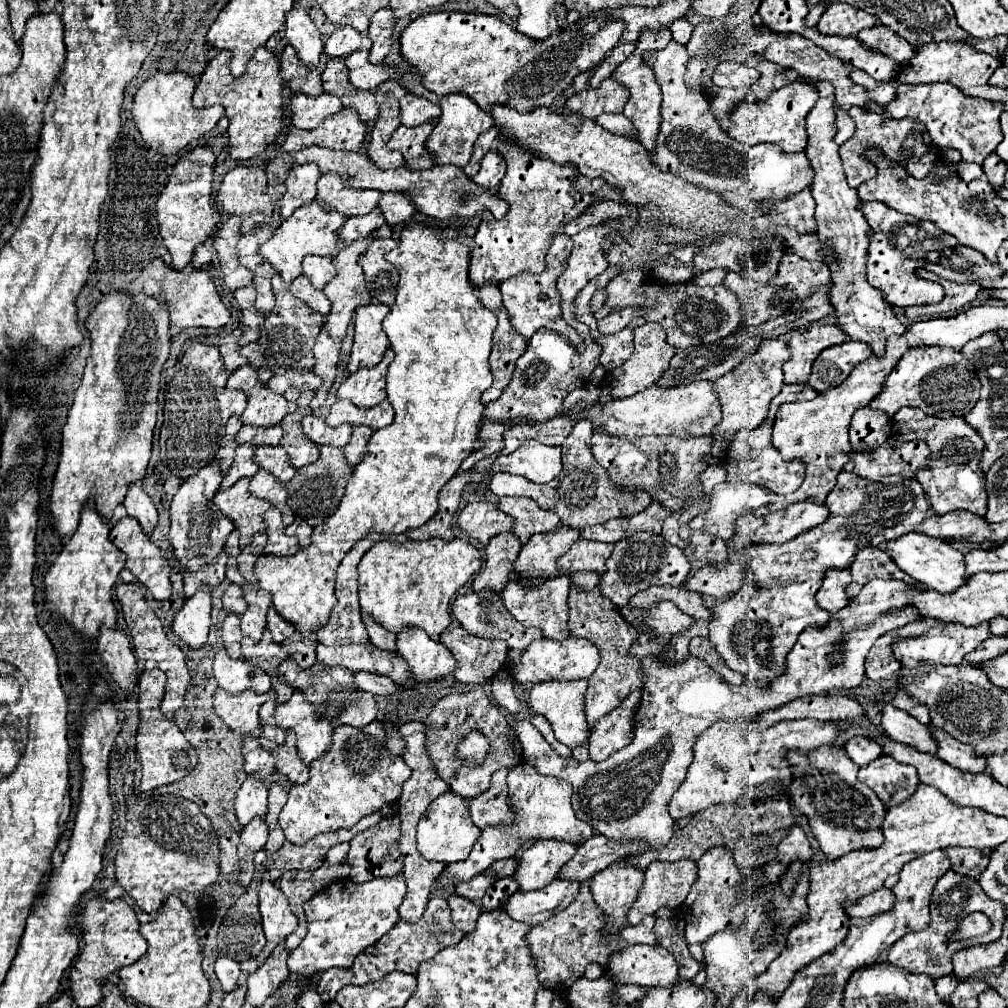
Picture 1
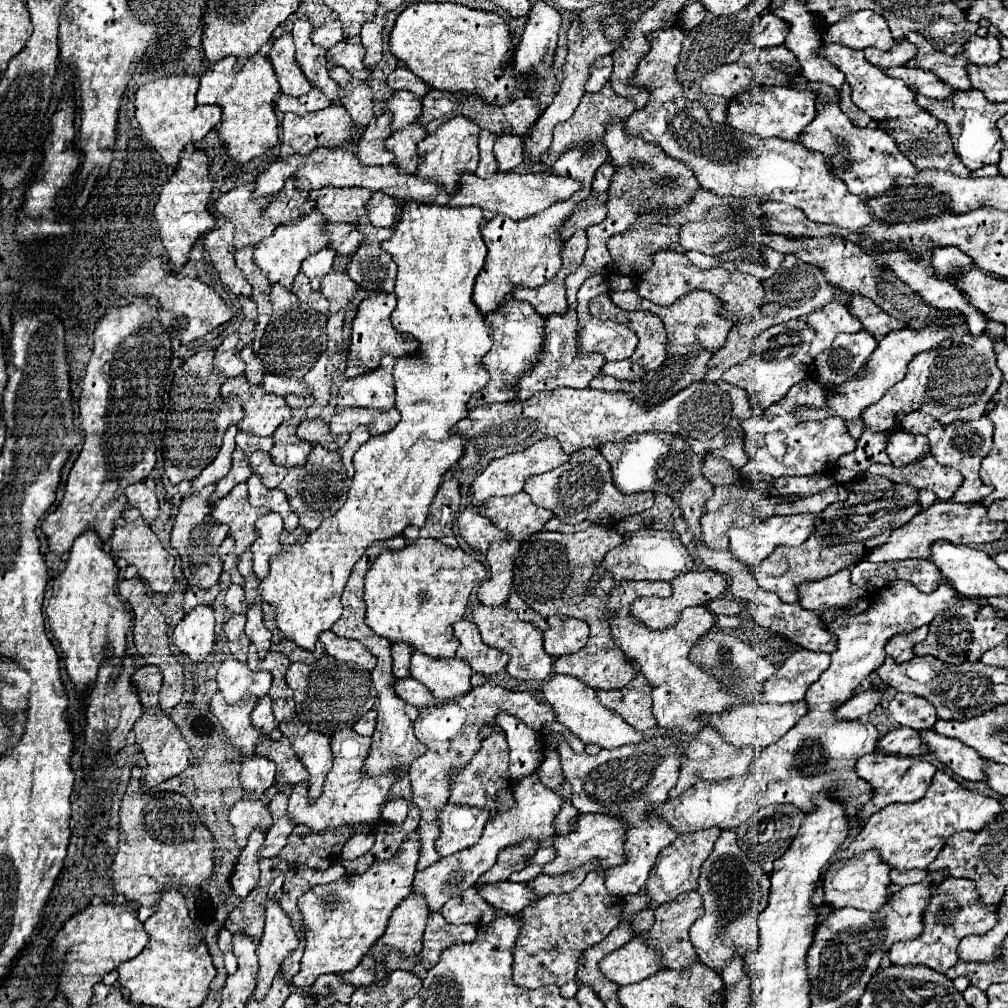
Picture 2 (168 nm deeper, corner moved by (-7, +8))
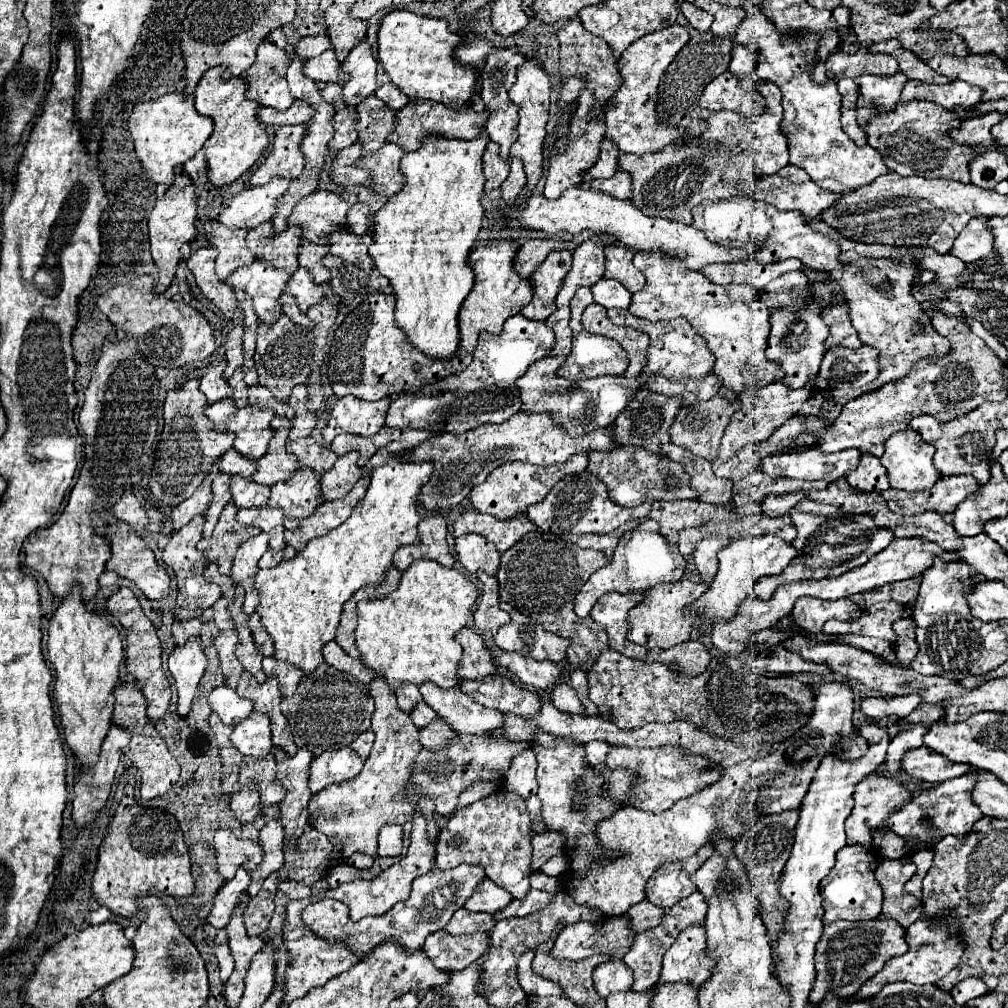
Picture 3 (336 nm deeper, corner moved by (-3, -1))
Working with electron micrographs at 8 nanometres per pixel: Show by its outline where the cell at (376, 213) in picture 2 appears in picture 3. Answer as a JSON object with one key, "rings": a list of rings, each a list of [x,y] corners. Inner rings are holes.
{"rings":[[[357,202],[351,206],[349,210],[349,230],[357,236],[361,234],[367,234],[371,230],[371,224],[373,224],[373,214],[369,210],[369,204],[363,204],[363,202]]]}

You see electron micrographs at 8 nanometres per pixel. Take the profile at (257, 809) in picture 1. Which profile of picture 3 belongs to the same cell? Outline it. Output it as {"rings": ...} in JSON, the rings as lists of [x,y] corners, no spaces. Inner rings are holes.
{"rings":[[[219,828],[215,832],[215,850],[217,850],[217,866],[225,880],[233,878],[237,868],[245,866],[245,870],[253,870],[263,858],[263,848],[259,842],[249,838],[239,838],[229,828]]]}

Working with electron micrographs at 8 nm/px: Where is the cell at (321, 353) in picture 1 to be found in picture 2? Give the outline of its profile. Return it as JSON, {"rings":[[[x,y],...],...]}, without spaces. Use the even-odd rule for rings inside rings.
{"rings":[[[321,355],[319,361],[309,369],[309,373],[303,377],[305,383],[309,385],[315,403],[307,409],[307,419],[315,419],[321,415],[323,407],[329,403],[329,387],[331,387],[331,377],[327,377],[327,355]]]}

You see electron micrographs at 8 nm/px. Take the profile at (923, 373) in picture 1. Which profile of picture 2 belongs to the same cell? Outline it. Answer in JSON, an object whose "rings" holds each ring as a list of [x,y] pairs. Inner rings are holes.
{"rings":[[[969,329],[953,331],[945,343],[929,351],[919,353],[911,359],[903,381],[895,383],[885,395],[873,405],[861,411],[863,425],[867,429],[877,429],[877,433],[895,431],[901,419],[911,411],[931,413],[941,423],[953,421],[973,421],[985,411],[985,405],[1001,385],[1001,371],[995,363],[995,349],[989,337],[971,335]]]}

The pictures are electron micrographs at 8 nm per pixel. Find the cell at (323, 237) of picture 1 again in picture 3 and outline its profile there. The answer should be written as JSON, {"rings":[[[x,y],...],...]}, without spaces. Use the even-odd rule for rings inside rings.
{"rings":[[[255,260],[237,268],[225,282],[229,286],[245,290],[253,298],[259,322],[271,324],[281,316],[279,296],[285,292],[289,270],[275,268],[265,260]]]}

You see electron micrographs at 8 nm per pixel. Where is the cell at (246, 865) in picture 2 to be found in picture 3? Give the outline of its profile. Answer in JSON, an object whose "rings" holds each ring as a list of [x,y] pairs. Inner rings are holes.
{"rings":[[[239,868],[235,878],[225,882],[221,886],[221,890],[217,892],[215,896],[215,902],[213,902],[213,910],[207,918],[207,922],[215,928],[225,928],[227,922],[231,920],[235,908],[239,906],[241,898],[243,898],[243,892],[247,890],[251,878],[249,878],[249,872],[245,868]]]}

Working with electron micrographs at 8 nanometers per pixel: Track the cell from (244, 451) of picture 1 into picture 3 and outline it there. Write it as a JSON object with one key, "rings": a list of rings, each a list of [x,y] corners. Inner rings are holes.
{"rings":[[[217,474],[213,480],[213,500],[209,504],[209,510],[205,514],[205,530],[203,536],[209,536],[217,524],[217,518],[221,514],[221,510],[225,508],[225,504],[231,500],[231,490],[229,490],[229,482],[231,482],[231,474]]]}

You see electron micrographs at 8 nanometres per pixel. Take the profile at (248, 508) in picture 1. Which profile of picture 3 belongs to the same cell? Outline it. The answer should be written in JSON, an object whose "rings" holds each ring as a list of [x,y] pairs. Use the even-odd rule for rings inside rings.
{"rings":[[[231,500],[223,508],[211,538],[201,538],[201,542],[197,546],[201,550],[205,550],[207,552],[207,560],[209,562],[217,562],[221,574],[227,574],[227,576],[231,574],[233,556],[235,556],[237,548],[241,546],[241,542],[245,542],[245,538],[251,538],[251,536],[261,532],[259,528],[239,524],[235,516],[237,516],[237,506]]]}

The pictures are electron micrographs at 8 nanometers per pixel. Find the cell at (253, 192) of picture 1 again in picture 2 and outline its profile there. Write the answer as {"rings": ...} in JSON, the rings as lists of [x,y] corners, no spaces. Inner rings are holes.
{"rings":[[[245,183],[213,201],[213,209],[231,219],[235,225],[235,249],[257,245],[261,239],[269,237],[275,231],[275,225],[263,217],[263,211],[269,205],[271,197],[253,199],[251,193],[253,183]]]}

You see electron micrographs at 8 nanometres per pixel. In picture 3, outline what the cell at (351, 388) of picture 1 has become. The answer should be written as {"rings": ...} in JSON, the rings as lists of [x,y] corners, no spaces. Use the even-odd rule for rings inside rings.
{"rings":[[[343,396],[331,410],[329,424],[323,430],[323,438],[329,444],[333,436],[341,432],[373,436],[385,424],[385,414],[391,404],[391,396],[385,396],[377,402],[359,400],[355,396]]]}

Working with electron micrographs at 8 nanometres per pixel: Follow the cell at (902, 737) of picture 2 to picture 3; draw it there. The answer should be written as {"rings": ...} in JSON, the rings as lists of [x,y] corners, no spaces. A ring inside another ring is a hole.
{"rings":[[[925,746],[907,750],[905,756],[901,758],[901,768],[917,780],[923,782],[945,782],[953,780],[969,770],[967,764],[955,764],[949,762],[943,754],[935,754],[933,750],[927,750]]]}

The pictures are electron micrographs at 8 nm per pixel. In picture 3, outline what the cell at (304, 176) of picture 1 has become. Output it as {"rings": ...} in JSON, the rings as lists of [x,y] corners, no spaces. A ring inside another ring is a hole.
{"rings":[[[265,222],[247,234],[247,246],[255,258],[267,260],[273,266],[287,268],[291,274],[297,270],[297,248],[301,244],[301,226],[287,226],[283,232],[273,234],[273,224]]]}

